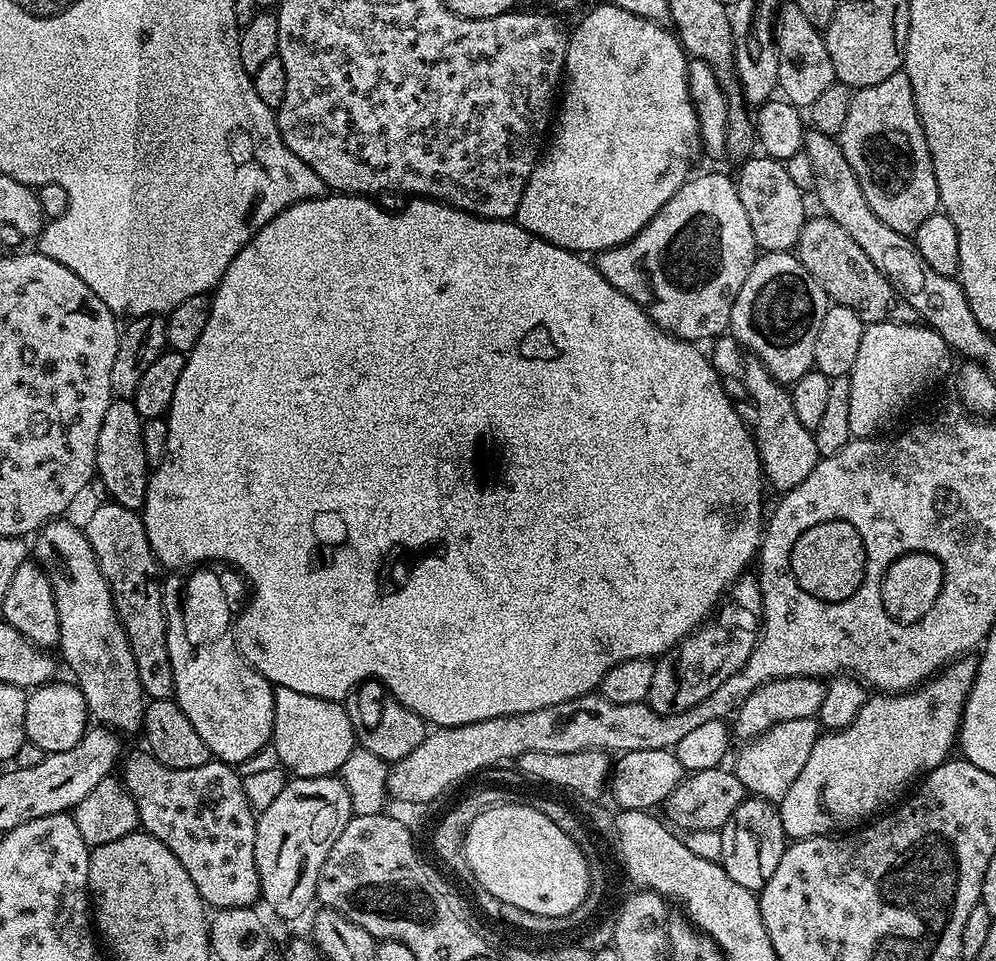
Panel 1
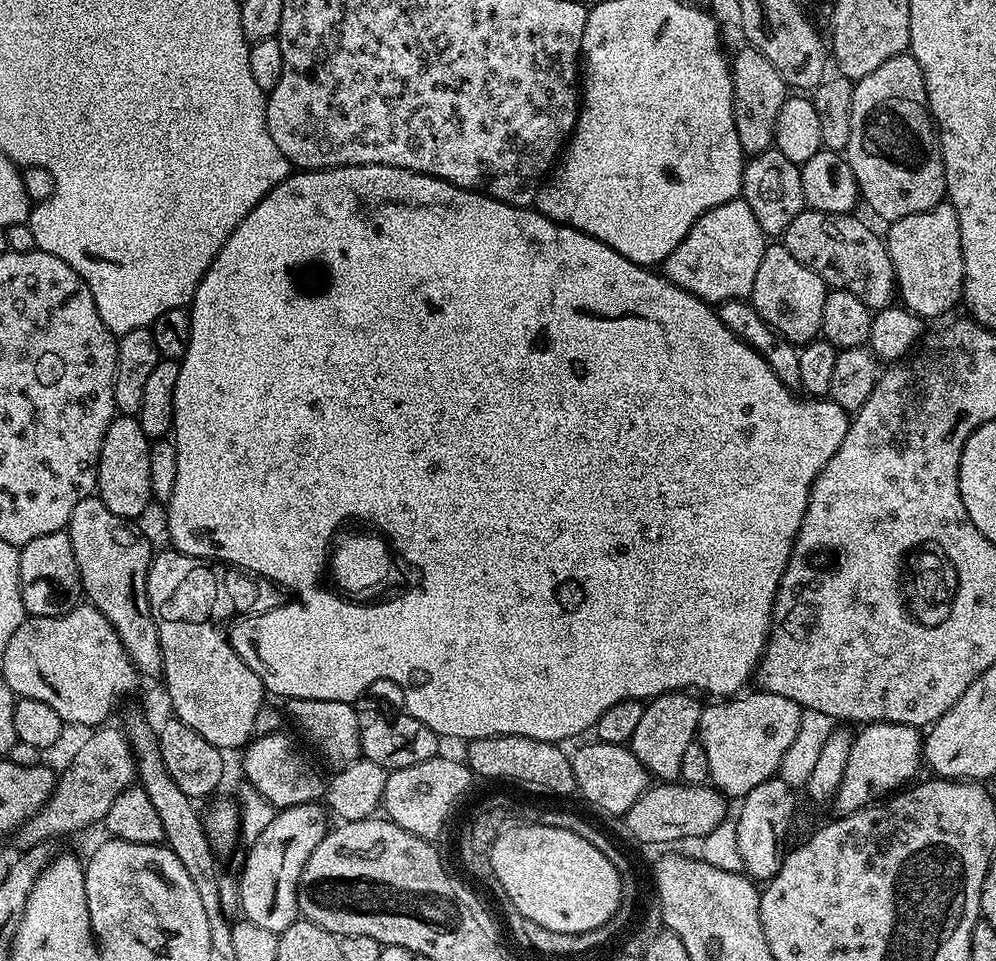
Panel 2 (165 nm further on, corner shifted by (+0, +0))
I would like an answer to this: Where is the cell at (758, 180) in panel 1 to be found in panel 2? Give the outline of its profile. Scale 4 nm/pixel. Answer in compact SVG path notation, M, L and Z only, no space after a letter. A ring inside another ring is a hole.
M775 150L759 152L745 163L742 199L750 206L750 210L754 210L754 218L758 218L758 226L762 226L765 237L779 237L787 230L794 218L798 217L798 214L806 208L800 165L790 162L790 158L786 158L786 154Z

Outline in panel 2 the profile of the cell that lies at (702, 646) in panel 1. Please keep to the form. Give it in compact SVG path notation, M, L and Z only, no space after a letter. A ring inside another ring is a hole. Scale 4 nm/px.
M691 691L683 692L663 692L660 696L653 696L651 700L644 704L644 713L634 730L630 741L632 753L642 762L642 766L657 781L676 782L680 780L680 771L682 770L682 753L686 746L690 746L697 739L700 726L701 701L696 701L697 697Z

